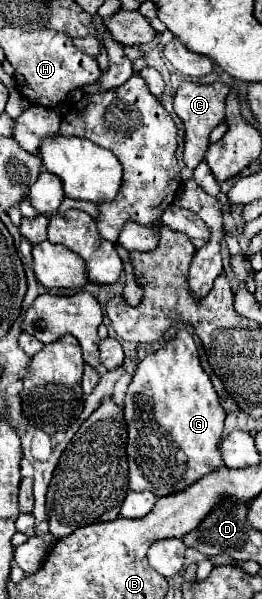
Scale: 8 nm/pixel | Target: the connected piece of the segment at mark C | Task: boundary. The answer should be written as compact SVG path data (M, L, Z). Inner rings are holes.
M184 81L178 91L174 93L174 111L184 123L184 163L190 169L196 169L198 163L204 159L204 153L208 149L208 137L210 131L224 121L226 115L226 97L230 89L222 83L212 85L196 85L192 81Z

